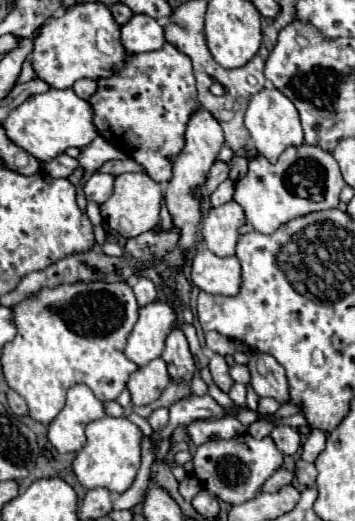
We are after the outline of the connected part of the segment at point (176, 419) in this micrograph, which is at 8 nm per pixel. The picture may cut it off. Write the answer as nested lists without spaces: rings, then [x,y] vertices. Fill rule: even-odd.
[[[190,395],[190,397],[178,401],[176,405],[169,408],[170,424],[162,433],[152,435],[152,437],[154,437],[154,441],[160,441],[164,437],[170,437],[172,431],[178,426],[187,426],[194,419],[218,419],[218,417],[224,417],[224,415],[228,415],[224,411],[224,407],[220,407],[210,395],[204,395],[204,397]]]

